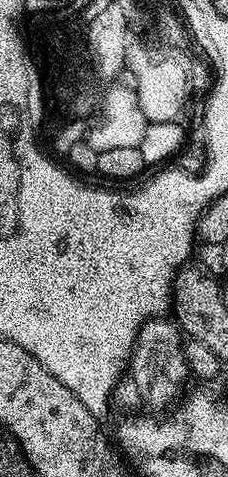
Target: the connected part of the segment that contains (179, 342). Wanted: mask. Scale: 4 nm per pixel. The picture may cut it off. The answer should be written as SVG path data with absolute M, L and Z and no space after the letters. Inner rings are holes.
M161 316L143 321L134 353L128 362L129 380L146 405L173 406L183 396L186 380L192 377L188 359L185 358L184 334L173 320L166 320L165 316Z

